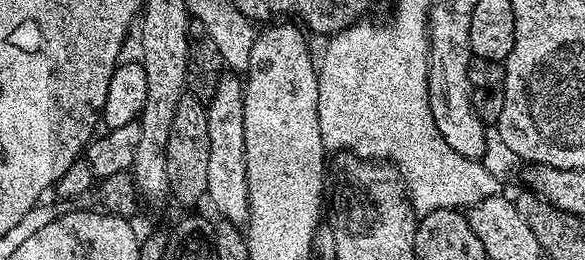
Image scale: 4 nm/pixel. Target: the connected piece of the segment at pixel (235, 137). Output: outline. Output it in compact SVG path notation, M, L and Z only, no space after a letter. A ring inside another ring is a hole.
M236 73L220 76L214 89L214 97L207 100L208 120L206 129L210 129L210 149L208 150L208 179L211 182L212 196L220 204L220 210L232 219L244 219L248 212L248 182L246 181L246 121L244 120L244 83Z

